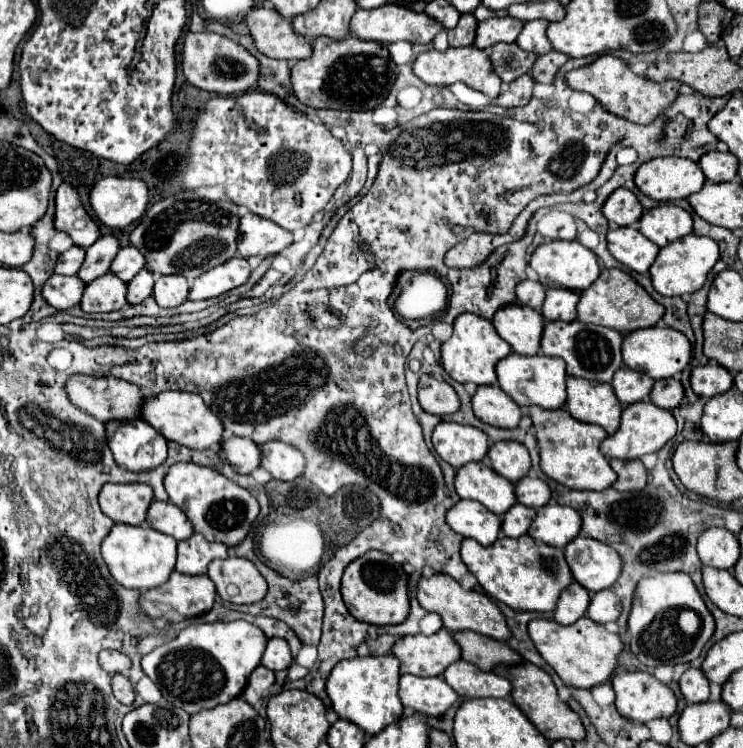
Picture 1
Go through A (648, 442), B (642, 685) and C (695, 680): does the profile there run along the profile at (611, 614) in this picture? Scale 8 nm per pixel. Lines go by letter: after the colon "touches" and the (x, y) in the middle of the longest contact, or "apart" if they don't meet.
A: apart
B: apart
C: apart

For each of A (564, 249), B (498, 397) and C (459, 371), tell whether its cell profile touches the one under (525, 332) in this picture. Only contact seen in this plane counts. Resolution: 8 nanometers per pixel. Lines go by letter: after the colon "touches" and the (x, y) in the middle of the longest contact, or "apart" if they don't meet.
A: apart
B: apart
C: touches (501, 336)

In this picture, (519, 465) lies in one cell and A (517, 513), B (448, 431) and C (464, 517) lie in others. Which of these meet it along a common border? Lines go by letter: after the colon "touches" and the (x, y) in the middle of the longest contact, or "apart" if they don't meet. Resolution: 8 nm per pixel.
A: apart
B: touches (487, 450)
C: apart

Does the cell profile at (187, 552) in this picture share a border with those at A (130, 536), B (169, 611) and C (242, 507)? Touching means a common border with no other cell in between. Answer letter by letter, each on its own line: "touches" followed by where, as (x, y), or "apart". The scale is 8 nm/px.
A: touches (176, 555)
B: touches (189, 574)
C: touches (210, 540)

